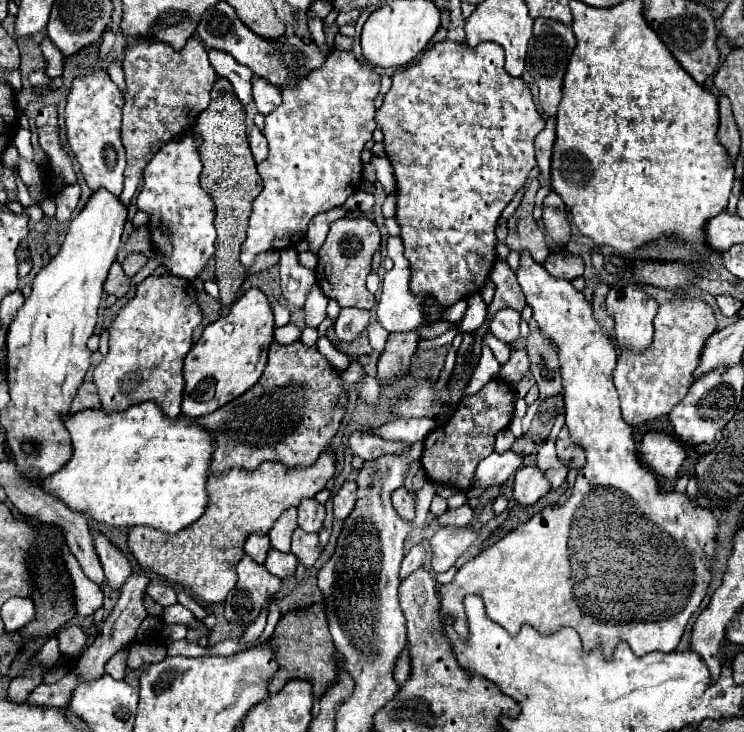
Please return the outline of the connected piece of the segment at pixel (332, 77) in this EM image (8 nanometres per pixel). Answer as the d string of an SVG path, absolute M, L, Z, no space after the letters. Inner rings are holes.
M332 47L322 67L294 85L280 85L280 91L282 103L264 123L270 153L258 163L264 189L254 199L248 237L242 243L240 261L246 269L262 251L296 247L314 215L342 205L362 187L360 153L376 127L374 99L380 91L380 75L374 67L362 65L352 51Z

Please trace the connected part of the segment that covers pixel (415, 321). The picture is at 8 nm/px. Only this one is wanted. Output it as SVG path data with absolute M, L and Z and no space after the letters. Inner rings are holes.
M390 237L386 251L388 251L388 257L394 261L394 267L384 275L384 281L382 281L382 295L380 295L380 301L376 305L378 321L390 333L392 331L412 331L422 323L424 311L422 311L422 301L410 293L410 265L408 265L408 259L404 257L402 239Z

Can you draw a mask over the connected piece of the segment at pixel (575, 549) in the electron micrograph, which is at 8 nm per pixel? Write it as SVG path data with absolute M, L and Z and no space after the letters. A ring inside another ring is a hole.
M528 251L520 253L516 277L542 335L554 341L560 351L566 425L586 451L586 463L578 471L572 489L552 511L540 511L528 523L484 549L478 557L466 561L456 571L452 583L440 587L440 617L446 619L452 615L456 619L456 631L464 637L466 619L462 599L464 595L476 593L482 595L486 603L486 615L512 635L516 635L524 623L532 623L532 627L542 633L570 625L580 633L586 651L602 645L604 653L610 655L616 643L624 639L636 655L648 655L652 651L670 653L678 647L690 617L708 593L716 557L714 537L718 533L718 521L710 515L710 509L698 507L686 493L662 491L656 473L640 461L638 445L632 437L634 429L620 413L620 399L614 387L618 351L612 335L594 319L592 305L584 299L584 293L574 289L570 281L548 275Z

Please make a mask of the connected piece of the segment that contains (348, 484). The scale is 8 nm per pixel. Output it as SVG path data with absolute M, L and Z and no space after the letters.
M344 481L342 487L334 493L334 519L346 519L352 513L356 505L356 489L356 481Z

